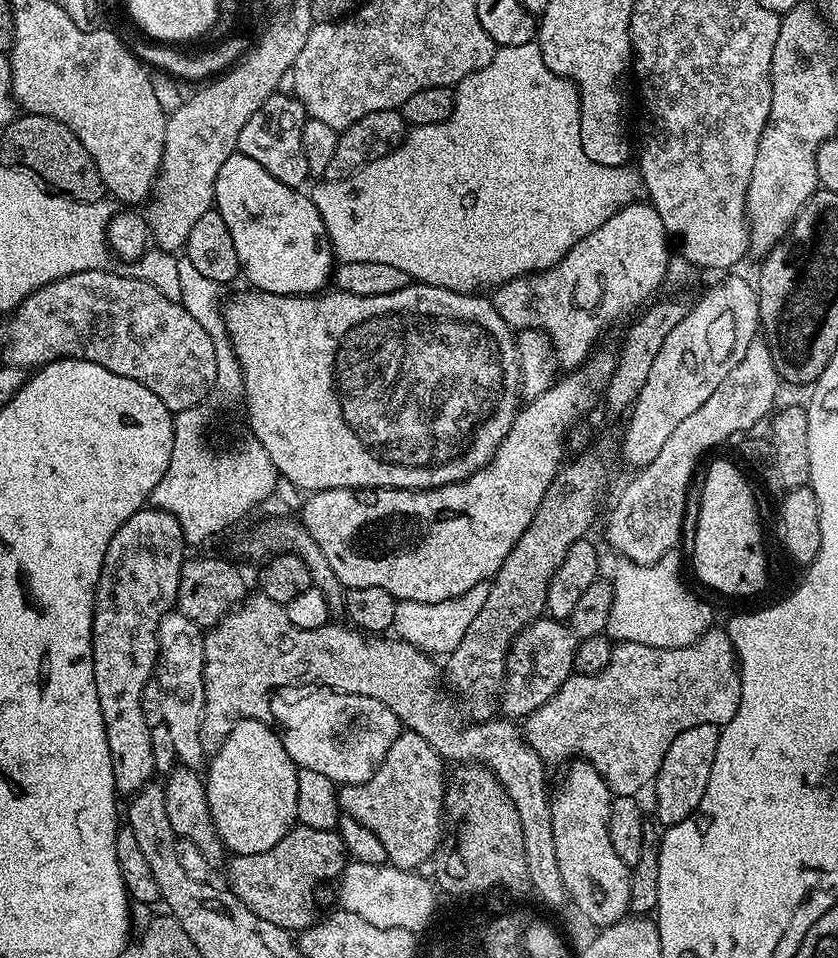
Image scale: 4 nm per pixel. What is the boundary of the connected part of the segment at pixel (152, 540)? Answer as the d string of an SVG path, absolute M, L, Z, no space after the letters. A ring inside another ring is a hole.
M139 508L110 538L102 574L96 587L94 618L92 619L92 657L94 682L98 686L98 706L102 706L102 722L106 726L106 742L110 746L110 762L114 766L116 791L131 798L142 786L153 783L157 775L154 766L152 728L142 715L142 690L153 679L158 650L158 626L167 612L176 608L178 582L186 559L186 545L180 520L161 508Z

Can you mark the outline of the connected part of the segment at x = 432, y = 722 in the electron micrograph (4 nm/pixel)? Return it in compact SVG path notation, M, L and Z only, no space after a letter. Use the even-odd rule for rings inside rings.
M255 594L255 595L256 596L249 595L247 599L245 599L243 603L239 605L239 607L229 612L228 615L225 616L224 619L220 621L220 623L212 625L211 628L207 629L207 631L204 632L204 713L202 714L202 730L200 731L200 733L202 733L202 750L204 751L204 753L211 754L211 753L216 752L222 746L222 742L226 742L226 738L230 734L230 730L234 730L234 726L238 722L242 722L243 720L267 721L272 711L272 694L273 692L276 691L277 688L287 688L289 686L296 686L296 685L319 686L320 688L331 688L333 692L345 692L346 694L358 694L359 696L365 696L366 698L374 698L378 702L382 702L386 706L390 706L390 710L393 712L395 716L397 716L397 718L401 722L401 725L403 725L403 727L407 729L407 731L413 732L414 734L422 734L422 738L426 738L426 742L430 742L430 746L434 746L434 750L445 761L451 762L451 760L460 760L456 762L475 762L477 764L483 764L485 768L489 768L491 772L496 775L496 777L498 778L498 782L506 790L506 794L510 798L510 802L512 803L513 806L515 806L515 808L518 810L518 814L520 815L520 821L522 822L522 838L524 839L524 849L526 850L526 866L528 867L528 883L530 885L531 891L533 893L536 891L537 894L540 895L541 898L544 899L545 902L548 904L560 904L562 902L565 903L566 893L564 891L564 883L562 882L562 874L558 874L558 858L556 857L556 847L554 846L554 830L552 829L552 805L550 803L550 791L548 792L548 776L546 773L544 773L544 771L546 771L546 765L544 761L540 759L540 755L538 755L538 753L536 753L536 751L533 750L533 748L531 748L530 745L526 743L526 741L524 740L523 731L521 731L521 729L517 727L517 725L516 725L516 728L514 725L512 725L515 723L513 723L511 719L493 718L491 720L485 720L483 722L468 722L470 724L463 724L463 722L460 721L461 713L458 711L458 708L457 708L458 713L456 713L456 708L454 705L452 705L453 697L449 695L447 691L444 691L445 693L440 692L440 684L442 688L442 672L441 672L441 669L438 667L438 664L436 668L435 662L432 661L435 659L433 659L433 657L429 655L429 653L423 652L423 650L421 650L420 648L415 648L414 645L412 645L410 642L406 642L405 640L401 640L399 638L391 638L392 640L384 640L388 638L385 638L383 635L380 635L380 634L365 634L351 626L345 626L343 623L341 623L342 625L340 625L340 624L336 624L336 622L329 622L329 624L327 624L325 628L319 628L318 630L298 630L298 626L294 626L294 622L290 622L290 618L286 618L286 610L284 609L283 604L274 602L270 598L266 598L263 594Z

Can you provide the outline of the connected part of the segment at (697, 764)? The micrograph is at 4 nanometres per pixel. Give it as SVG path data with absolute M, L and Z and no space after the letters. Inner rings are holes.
M707 724L694 726L670 744L666 750L666 758L662 758L662 766L654 781L656 788L656 816L661 825L671 826L682 822L702 802L702 794L706 794L706 782L710 782L710 766L714 766L714 758L720 741L721 725Z

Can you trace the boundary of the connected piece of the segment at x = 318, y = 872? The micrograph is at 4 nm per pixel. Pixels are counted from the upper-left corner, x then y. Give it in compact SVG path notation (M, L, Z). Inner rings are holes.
M297 823L282 842L270 846L270 850L253 856L233 855L231 859L227 861L226 881L230 891L250 906L258 918L266 918L266 922L274 922L274 926L299 934L316 923L316 887L327 880L335 881L344 871L346 849L339 831L316 830L314 826Z

